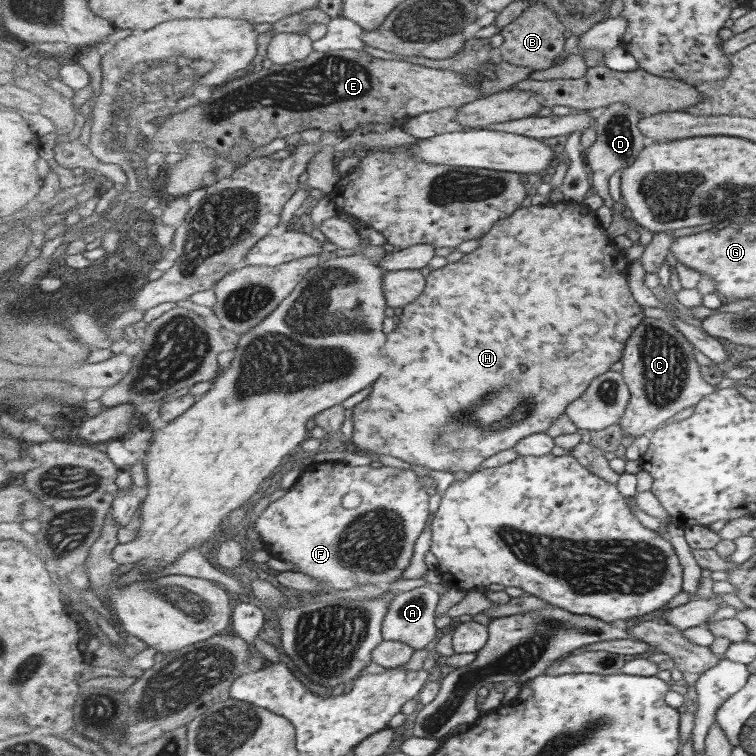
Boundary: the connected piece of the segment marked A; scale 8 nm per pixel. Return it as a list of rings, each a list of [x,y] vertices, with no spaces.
[[[430,584],[400,592],[393,600],[385,618],[385,640],[404,641],[416,650],[424,650],[426,646],[430,646],[436,637],[441,636],[440,630],[436,626],[437,610],[441,605],[441,600],[442,596],[438,592],[438,587]]]

